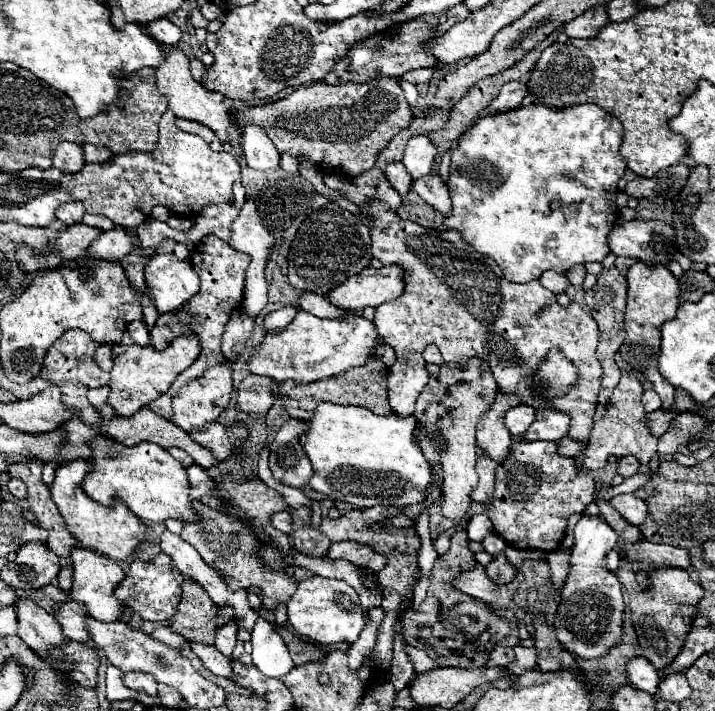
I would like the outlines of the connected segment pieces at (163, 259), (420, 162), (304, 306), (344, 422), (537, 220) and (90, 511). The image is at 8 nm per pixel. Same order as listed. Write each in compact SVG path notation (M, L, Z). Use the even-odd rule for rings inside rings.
M154 254L144 266L146 286L160 314L172 312L198 292L198 274L174 254Z
M414 136L408 140L402 164L406 166L408 174L412 174L412 178L428 176L434 172L436 154L438 154L438 150L430 142L428 136Z
M302 292L302 296L300 296L300 310L310 312L318 318L330 318L330 320L334 320L334 318L340 320L348 314L348 312L344 312L344 308L334 306L328 298L324 298L320 294L308 294L308 292Z
M320 404L316 416L308 424L310 430L304 434L304 448L314 466L314 486L310 486L312 490L322 492L332 500L344 500L352 506L358 506L360 510L370 506L406 508L424 502L428 484L432 482L432 468L422 454L420 444L414 442L414 430L417 427L414 415L408 418L398 414L376 416L370 410L358 406Z
M530 104L494 116L480 116L458 138L458 146L452 150L454 168L450 172L448 188L454 208L446 218L446 228L458 230L480 254L490 254L502 268L504 276L512 282L538 280L546 270L564 274L576 264L602 262L610 252L606 242L618 220L618 180L626 170L626 160L620 154L622 132L622 124L594 104L564 108ZM466 158L470 158L472 166L466 164ZM552 200L562 206L578 204L578 214L564 218L560 212L552 212Z
M80 458L72 460L72 462L62 462L56 468L56 478L50 488L52 500L56 502L58 512L62 514L62 518L66 522L66 528L84 548L104 554L112 560L124 560L132 554L132 550L138 546L138 542L146 540L148 526L142 524L120 500L116 502L116 506L108 508L86 496L86 492L82 490L82 482L88 472L88 464L90 464L88 460L80 460Z

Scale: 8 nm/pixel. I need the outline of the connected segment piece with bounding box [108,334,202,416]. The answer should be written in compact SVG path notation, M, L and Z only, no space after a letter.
M182 334L170 342L166 350L154 350L152 346L138 344L116 344L112 346L114 368L110 372L110 398L108 404L116 410L116 414L132 416L140 408L148 406L160 394L164 394L176 376L186 370L200 354L200 338L196 334Z

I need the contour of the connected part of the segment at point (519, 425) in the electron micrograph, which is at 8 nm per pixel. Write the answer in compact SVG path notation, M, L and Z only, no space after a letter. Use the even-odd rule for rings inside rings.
M516 406L506 414L506 428L512 436L520 438L536 418L536 410L532 406Z

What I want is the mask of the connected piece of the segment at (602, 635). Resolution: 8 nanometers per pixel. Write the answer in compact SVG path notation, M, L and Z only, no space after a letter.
M582 514L578 524L574 526L574 536L576 536L576 542L572 546L572 566L570 566L570 572L568 572L568 578L566 578L566 584L562 590L564 602L560 602L558 614L554 618L556 636L560 638L560 642L564 642L564 646L568 646L570 654L580 656L580 658L600 658L606 654L606 650L616 646L622 636L622 614L624 614L622 586L620 586L618 578L604 568L604 558L618 544L618 534L610 528L610 524L602 516Z

